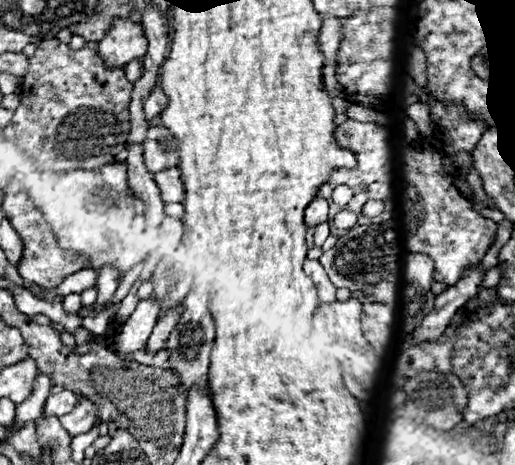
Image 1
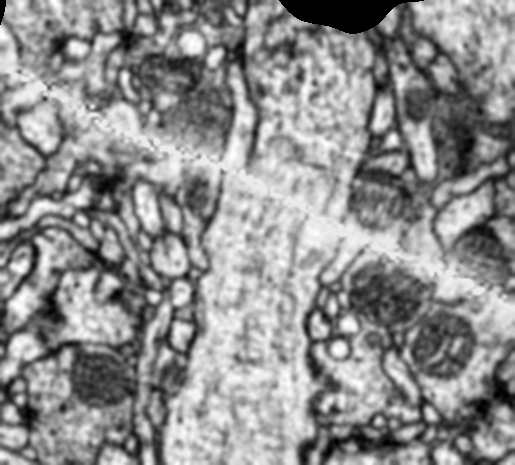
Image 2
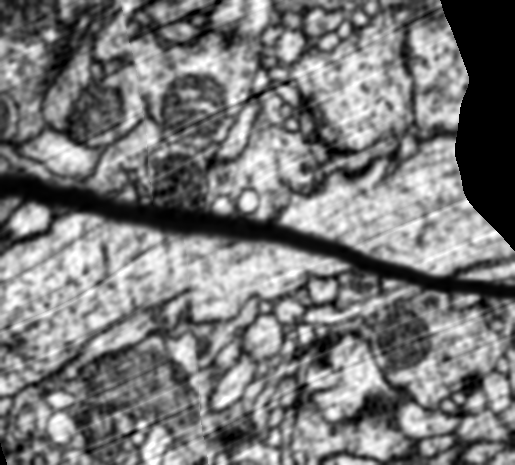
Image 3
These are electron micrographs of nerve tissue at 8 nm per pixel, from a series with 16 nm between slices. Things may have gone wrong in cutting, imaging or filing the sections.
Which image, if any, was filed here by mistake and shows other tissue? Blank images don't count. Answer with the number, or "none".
none

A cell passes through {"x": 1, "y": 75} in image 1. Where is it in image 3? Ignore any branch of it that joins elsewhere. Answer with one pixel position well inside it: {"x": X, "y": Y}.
{"x": 475, "y": 403}

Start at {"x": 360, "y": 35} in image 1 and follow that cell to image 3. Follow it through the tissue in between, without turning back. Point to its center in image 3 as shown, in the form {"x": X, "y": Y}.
{"x": 360, "y": 92}

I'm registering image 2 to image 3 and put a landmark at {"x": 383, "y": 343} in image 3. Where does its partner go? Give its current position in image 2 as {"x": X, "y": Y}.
{"x": 106, "y": 360}

